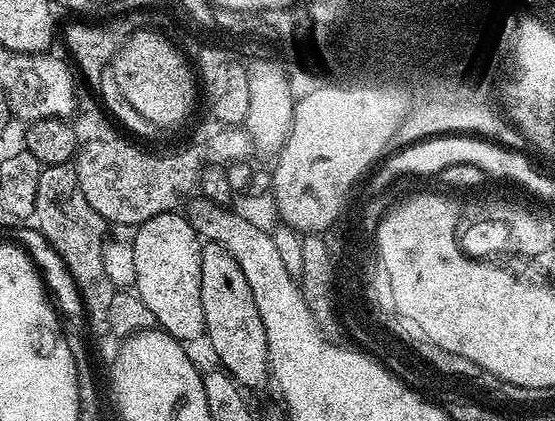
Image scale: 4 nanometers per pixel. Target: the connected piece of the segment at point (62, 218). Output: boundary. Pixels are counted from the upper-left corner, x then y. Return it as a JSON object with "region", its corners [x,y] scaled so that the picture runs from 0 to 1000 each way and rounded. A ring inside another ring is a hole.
{"region":[[[83,390],[70,413],[70,461],[63,461],[63,499],[56,515],[58,539],[85,565],[85,575],[114,613],[121,641],[128,641],[128,660],[135,660],[135,679],[148,708],[148,727],[153,732],[159,777],[175,798],[198,796],[196,758],[193,743],[200,739],[200,708],[207,691],[200,660],[193,660],[193,639],[186,632],[186,594],[193,568],[191,523],[164,494],[151,470],[150,451],[139,430],[139,406],[124,390]]]}

